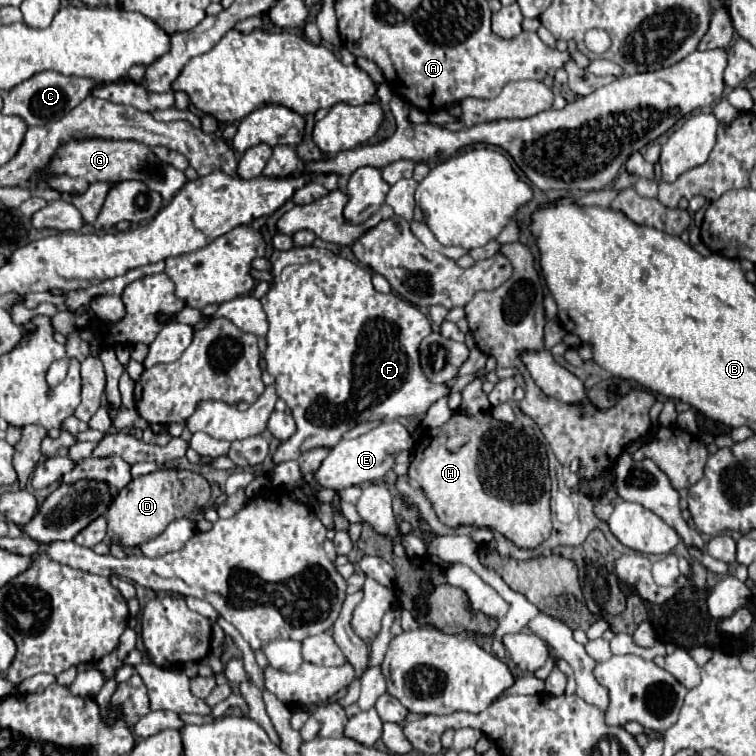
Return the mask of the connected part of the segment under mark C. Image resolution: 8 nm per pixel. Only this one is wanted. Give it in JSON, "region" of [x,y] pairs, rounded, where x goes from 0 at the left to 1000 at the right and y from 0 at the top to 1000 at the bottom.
{"region":[[[56,94],[34,104],[32,110],[21,112],[19,118],[13,118],[13,123],[5,131],[5,152],[24,152],[37,165],[61,165],[61,163],[82,157],[114,126],[119,126],[119,118],[127,112],[130,112],[127,107],[116,107],[108,102],[85,102],[71,94]]]}

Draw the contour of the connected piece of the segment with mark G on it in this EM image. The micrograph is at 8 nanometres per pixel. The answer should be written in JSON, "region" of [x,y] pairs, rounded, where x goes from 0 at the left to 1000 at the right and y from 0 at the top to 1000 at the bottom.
{"region":[[[93,184],[90,189],[82,189],[69,213],[56,224],[56,234],[42,231],[40,239],[50,242],[58,239],[66,250],[82,255],[82,258],[108,258],[116,245],[124,239],[140,239],[140,242],[159,242],[180,237],[193,242],[201,253],[209,253],[217,266],[225,266],[230,255],[249,239],[246,231],[235,224],[230,224],[222,216],[214,216],[198,194],[183,189],[183,187],[151,187],[151,184]]]}

